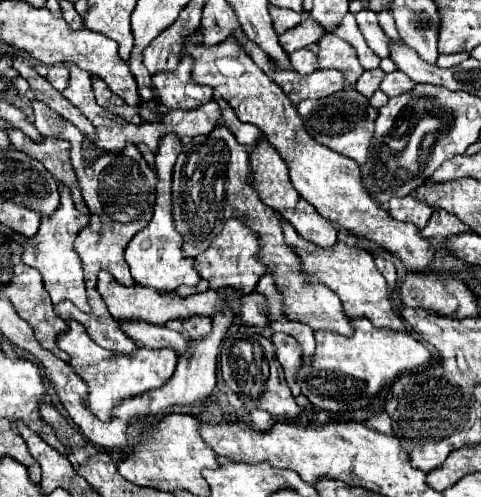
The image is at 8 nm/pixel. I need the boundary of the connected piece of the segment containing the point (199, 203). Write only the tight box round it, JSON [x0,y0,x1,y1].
[172,124,352,336]

